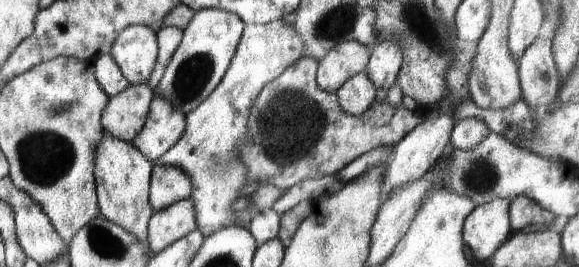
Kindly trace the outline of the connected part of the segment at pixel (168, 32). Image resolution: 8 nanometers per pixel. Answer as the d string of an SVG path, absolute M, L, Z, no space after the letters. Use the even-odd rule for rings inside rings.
M165 27L158 31L158 61L155 65L155 70L152 72L150 79L147 81L147 86L154 91L163 79L171 59L175 55L175 51L182 45L183 30L175 27Z

